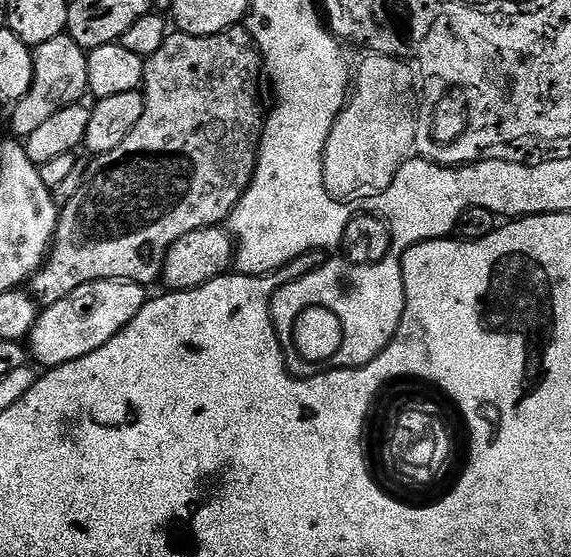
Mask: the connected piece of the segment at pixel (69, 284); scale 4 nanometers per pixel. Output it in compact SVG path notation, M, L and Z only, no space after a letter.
M234 29L224 35L215 35L212 39L196 39L191 35L181 33L167 34L164 45L145 60L145 71L141 90L144 92L144 117L115 149L111 155L105 156L101 160L102 167L98 167L89 172L89 178L78 193L66 206L61 208L58 216L58 231L54 234L54 241L50 244L46 262L30 280L28 287L33 298L39 304L49 305L67 299L75 291L82 290L84 285L104 281L105 279L117 279L123 283L150 283L159 282L162 279L162 266L166 260L167 253L173 246L190 233L202 231L206 227L217 227L225 224L229 220L230 214L236 209L238 202L244 197L244 193L250 187L250 182L254 176L254 170L258 164L258 150L262 140L262 129L264 126L264 107L262 111L262 79L264 83L264 64L262 56L259 55L257 46L252 42L249 34L241 30Z

